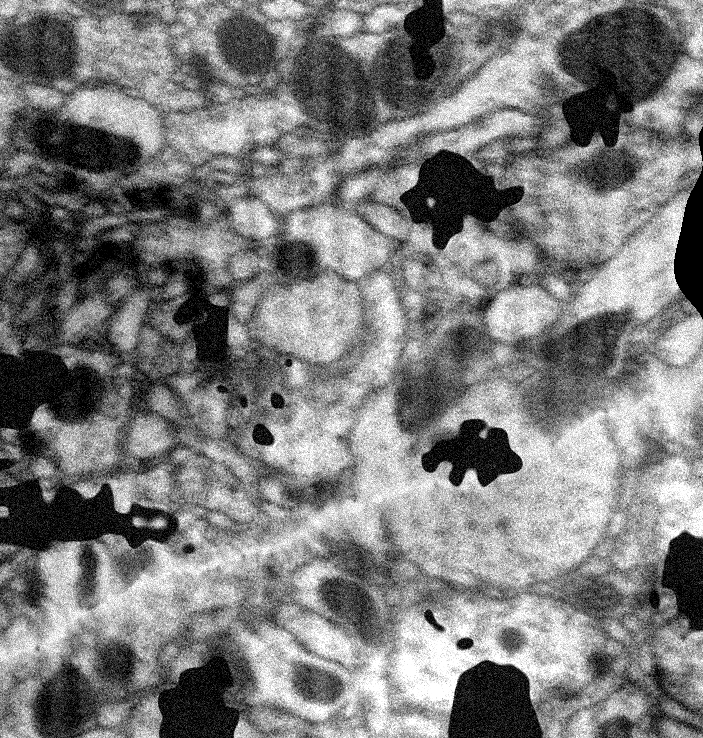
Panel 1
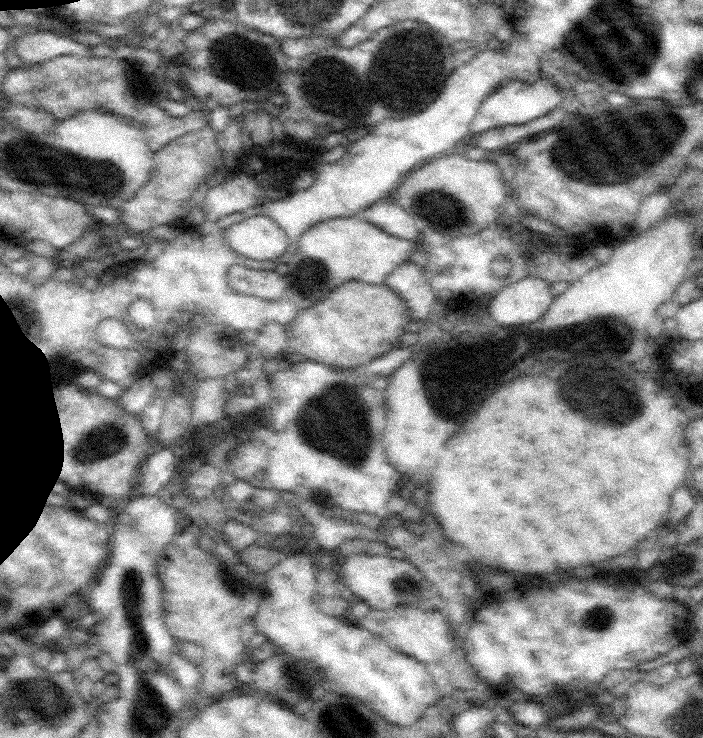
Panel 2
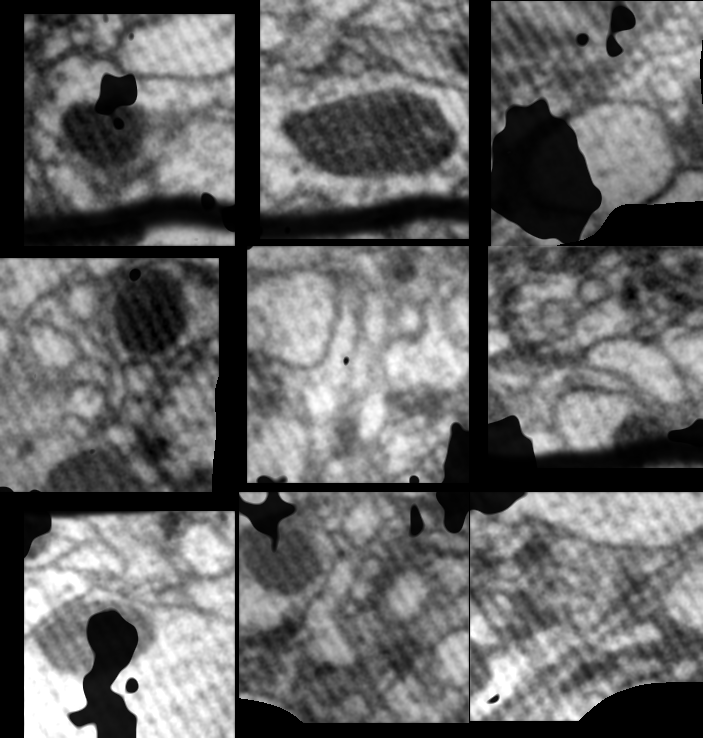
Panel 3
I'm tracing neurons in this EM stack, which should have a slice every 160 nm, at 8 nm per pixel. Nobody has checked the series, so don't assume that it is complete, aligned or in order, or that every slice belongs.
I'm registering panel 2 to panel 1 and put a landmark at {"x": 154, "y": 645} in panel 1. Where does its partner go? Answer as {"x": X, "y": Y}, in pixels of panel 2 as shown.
{"x": 230, "y": 658}

